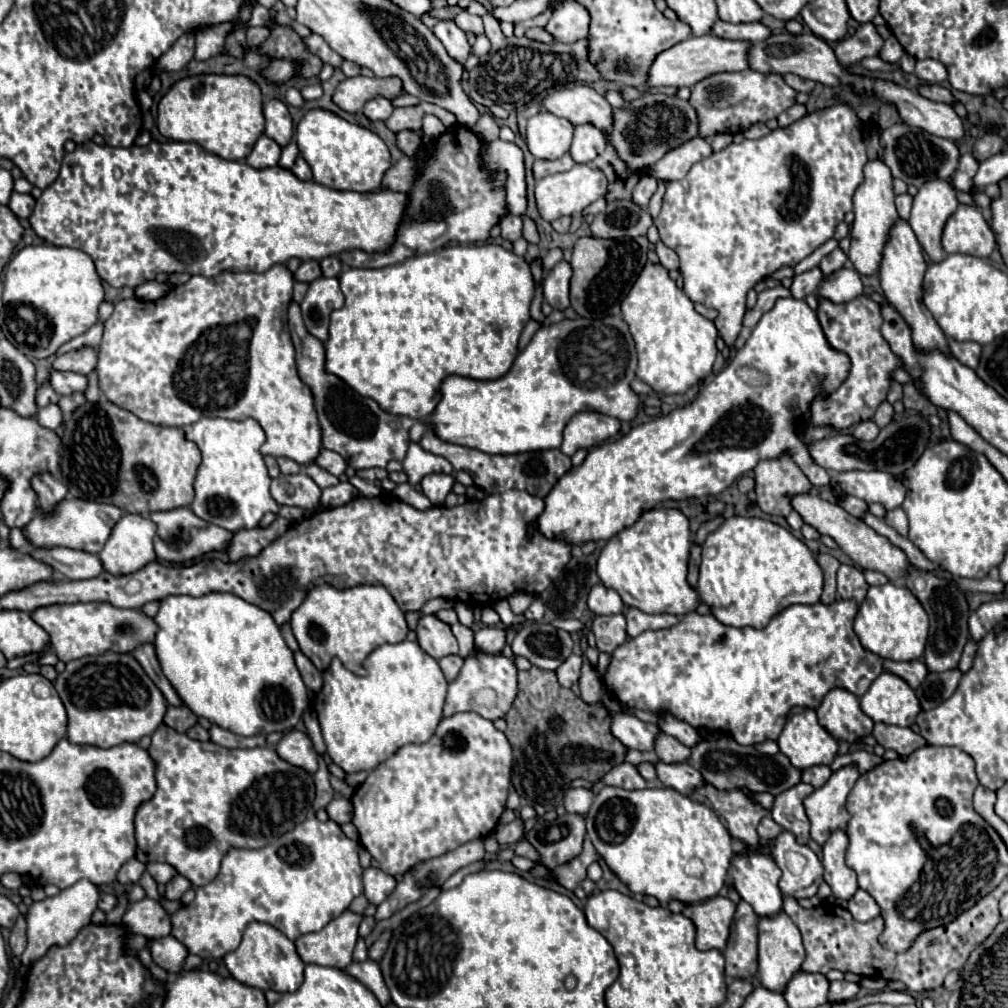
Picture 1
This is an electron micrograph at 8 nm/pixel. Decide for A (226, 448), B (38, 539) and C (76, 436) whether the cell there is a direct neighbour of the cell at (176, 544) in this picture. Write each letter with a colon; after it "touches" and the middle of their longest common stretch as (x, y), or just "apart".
A: touches (208, 521)
B: apart
C: touches (170, 509)

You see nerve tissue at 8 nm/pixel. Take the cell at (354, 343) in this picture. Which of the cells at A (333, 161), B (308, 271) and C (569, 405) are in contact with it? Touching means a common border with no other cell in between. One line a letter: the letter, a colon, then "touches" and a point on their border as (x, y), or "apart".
A: apart
B: apart
C: touches (470, 378)

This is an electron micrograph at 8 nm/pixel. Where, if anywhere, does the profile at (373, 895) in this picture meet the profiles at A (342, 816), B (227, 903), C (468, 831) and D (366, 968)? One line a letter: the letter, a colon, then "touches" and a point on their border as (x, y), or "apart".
A: apart
B: touches (361, 882)
C: touches (383, 870)
D: apart

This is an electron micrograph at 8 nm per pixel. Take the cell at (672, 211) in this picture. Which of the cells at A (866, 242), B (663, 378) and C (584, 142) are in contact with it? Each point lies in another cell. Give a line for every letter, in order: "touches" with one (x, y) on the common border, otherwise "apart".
A: touches (859, 184)
B: touches (688, 296)
C: apart

